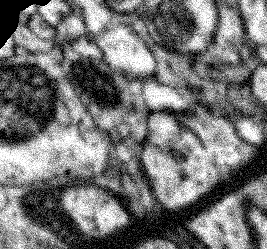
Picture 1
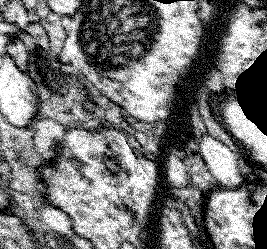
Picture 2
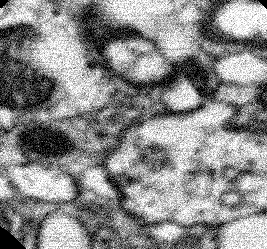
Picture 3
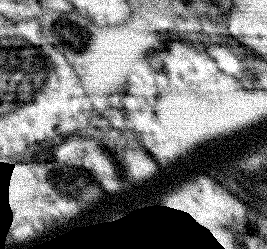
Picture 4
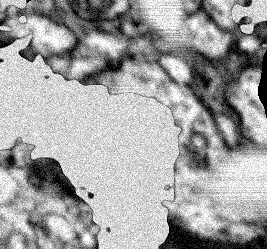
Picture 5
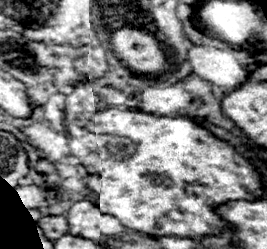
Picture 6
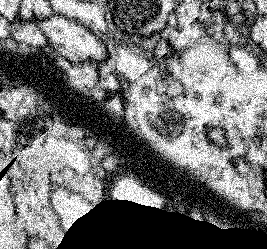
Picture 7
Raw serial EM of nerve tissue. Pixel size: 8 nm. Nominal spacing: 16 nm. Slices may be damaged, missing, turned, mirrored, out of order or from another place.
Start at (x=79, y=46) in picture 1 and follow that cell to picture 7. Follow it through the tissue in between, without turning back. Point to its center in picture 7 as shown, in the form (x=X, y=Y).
(x=31, y=35)

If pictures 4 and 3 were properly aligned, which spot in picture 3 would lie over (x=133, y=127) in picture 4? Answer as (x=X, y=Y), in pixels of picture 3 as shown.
(x=148, y=119)

